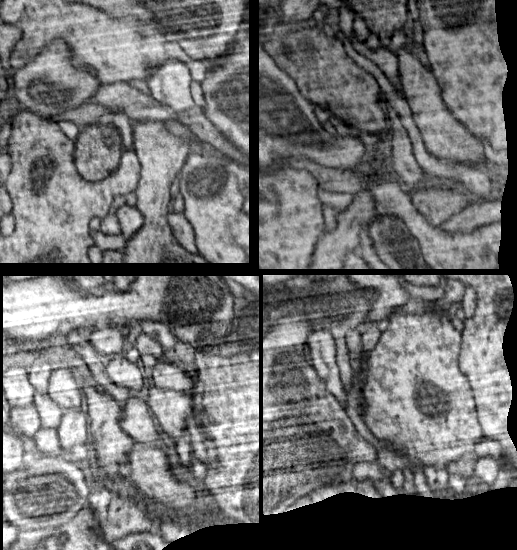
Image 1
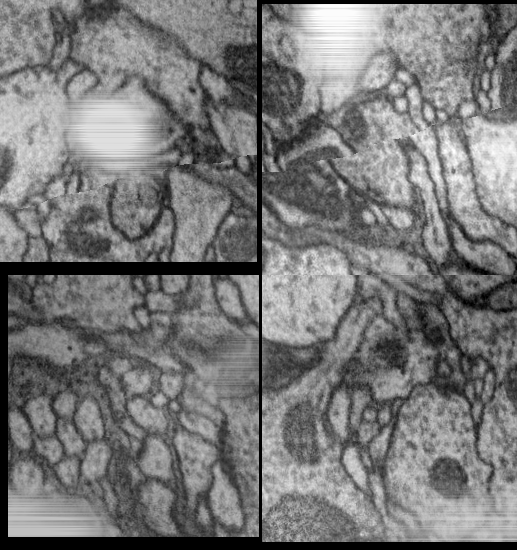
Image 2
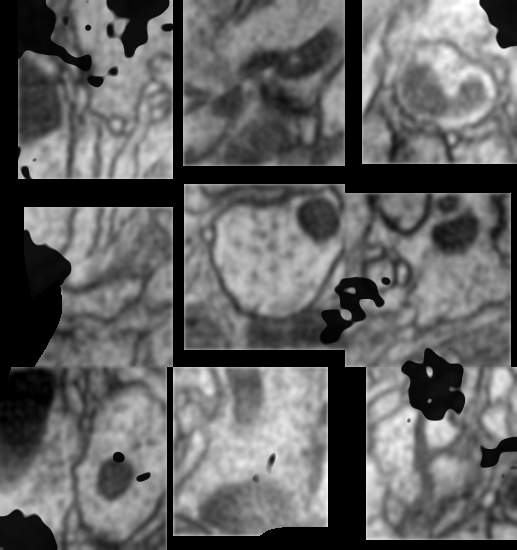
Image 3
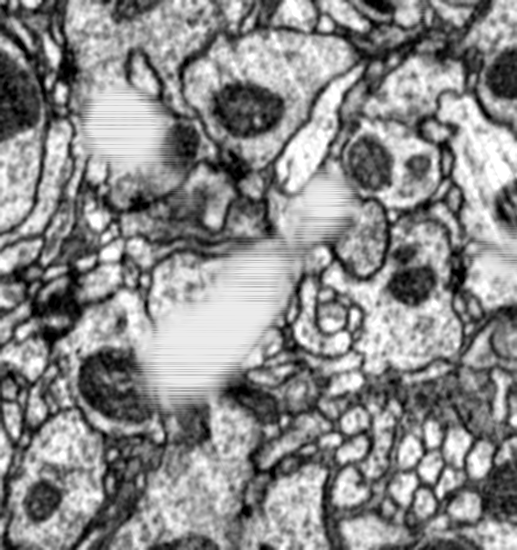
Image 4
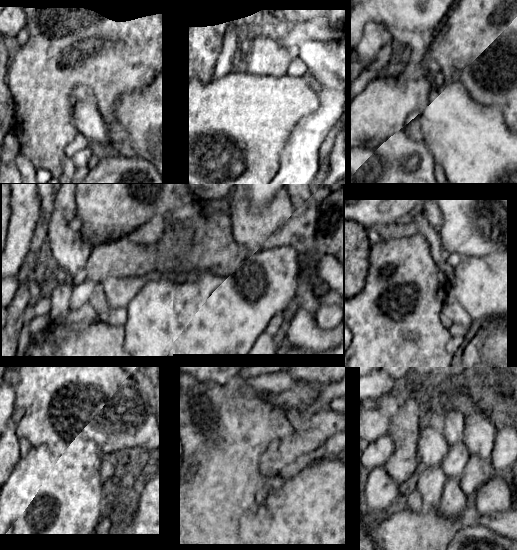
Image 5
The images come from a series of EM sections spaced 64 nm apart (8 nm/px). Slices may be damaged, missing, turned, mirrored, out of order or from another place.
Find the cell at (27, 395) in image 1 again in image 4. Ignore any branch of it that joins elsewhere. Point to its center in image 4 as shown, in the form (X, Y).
(459, 441)

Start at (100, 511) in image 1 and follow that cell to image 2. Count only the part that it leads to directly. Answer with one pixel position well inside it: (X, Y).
(112, 532)

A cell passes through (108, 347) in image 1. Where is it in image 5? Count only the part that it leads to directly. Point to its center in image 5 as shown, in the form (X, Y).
(371, 424)

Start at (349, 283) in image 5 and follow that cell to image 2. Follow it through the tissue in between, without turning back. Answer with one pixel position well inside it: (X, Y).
(128, 214)

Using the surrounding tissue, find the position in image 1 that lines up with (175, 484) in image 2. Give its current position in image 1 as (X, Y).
(157, 442)

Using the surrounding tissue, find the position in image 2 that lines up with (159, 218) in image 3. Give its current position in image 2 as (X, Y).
(415, 210)

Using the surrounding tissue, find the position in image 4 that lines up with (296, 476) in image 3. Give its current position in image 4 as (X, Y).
(236, 532)

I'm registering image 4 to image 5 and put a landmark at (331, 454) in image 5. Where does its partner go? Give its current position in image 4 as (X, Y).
(313, 453)

